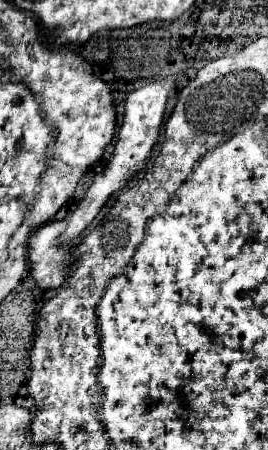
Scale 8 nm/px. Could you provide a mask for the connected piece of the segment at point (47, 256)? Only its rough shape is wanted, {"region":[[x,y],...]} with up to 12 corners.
{"region":[[66,222],[38,228],[28,244],[30,276],[40,290],[68,276]]}

